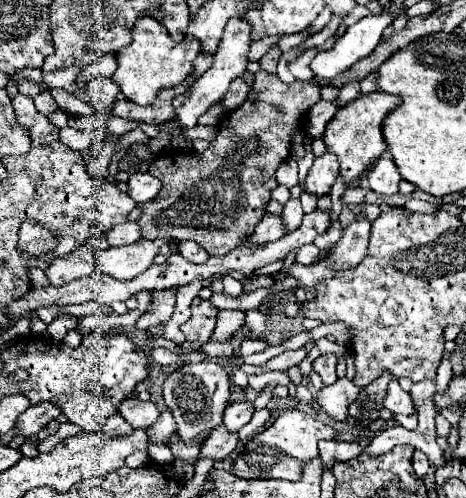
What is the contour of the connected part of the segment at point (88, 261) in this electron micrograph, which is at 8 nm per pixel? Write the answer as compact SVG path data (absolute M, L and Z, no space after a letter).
M87 244L75 248L71 254L63 258L55 258L51 266L45 270L49 284L55 288L61 288L71 280L89 276L93 272L95 272L95 248Z

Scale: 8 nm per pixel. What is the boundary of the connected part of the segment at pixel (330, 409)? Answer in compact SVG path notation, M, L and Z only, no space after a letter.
M339 378L335 384L329 386L321 386L317 390L317 406L331 418L337 422L345 422L347 420L347 408L351 402L355 402L359 396L359 388L353 384L353 380L347 378Z

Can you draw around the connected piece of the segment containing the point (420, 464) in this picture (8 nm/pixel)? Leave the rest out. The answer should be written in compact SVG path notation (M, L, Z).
M415 450L415 454L413 454L413 468L415 468L415 474L417 474L419 478L425 478L427 472L429 472L427 456L425 456L421 450Z

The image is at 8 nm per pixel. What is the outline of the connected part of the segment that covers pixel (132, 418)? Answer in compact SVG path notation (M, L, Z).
M137 398L123 400L123 404L119 406L119 412L131 424L133 430L139 430L139 428L147 430L159 418L159 410L157 410L157 406L153 402L141 402Z

